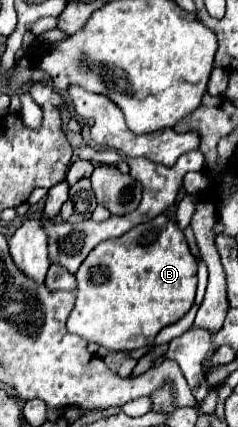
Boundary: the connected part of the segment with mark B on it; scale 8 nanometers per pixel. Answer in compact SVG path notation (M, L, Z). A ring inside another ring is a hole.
M161 213L159 217L127 231L123 237L99 243L81 263L75 277L77 301L67 321L69 333L75 333L111 351L133 351L153 343L155 335L163 327L177 323L191 309L197 289L197 261L189 251L183 231L173 219Z

